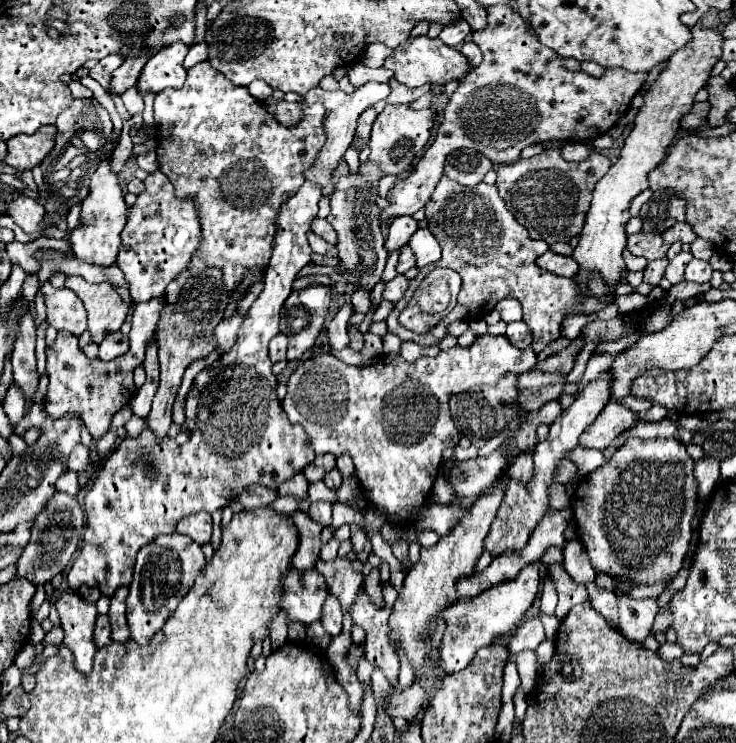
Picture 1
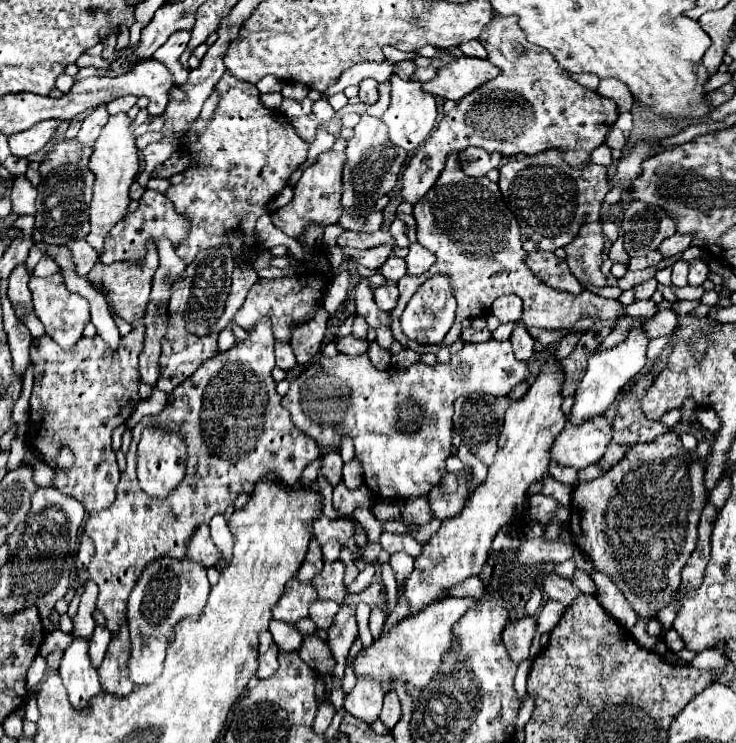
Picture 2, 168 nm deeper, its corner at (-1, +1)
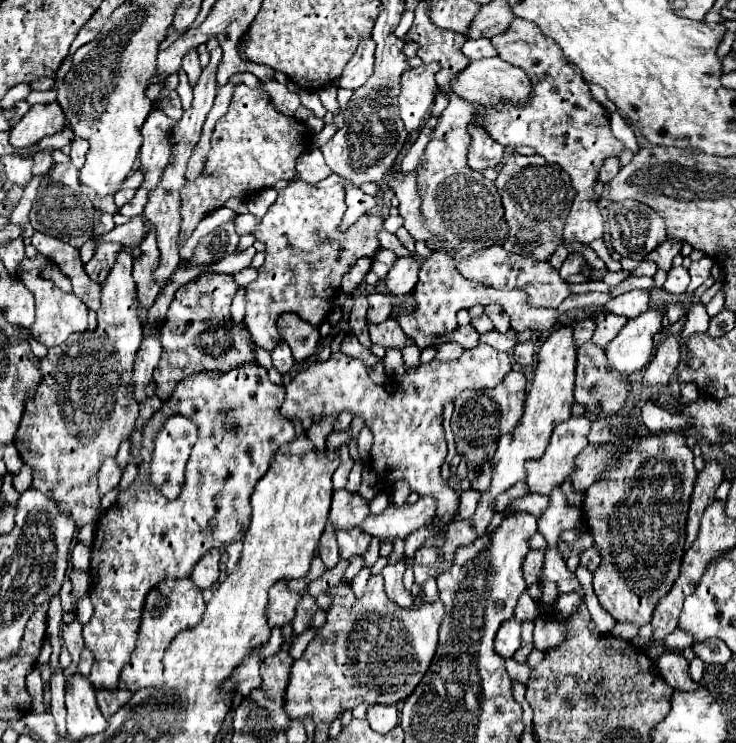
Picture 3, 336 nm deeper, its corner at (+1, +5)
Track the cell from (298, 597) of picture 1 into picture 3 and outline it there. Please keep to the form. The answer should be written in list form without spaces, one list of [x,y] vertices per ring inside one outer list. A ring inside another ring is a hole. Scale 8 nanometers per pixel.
[[[281,580],[269,590],[269,606],[267,606],[267,620],[269,626],[285,626],[293,620],[295,608],[301,600],[301,594],[293,594],[287,588],[287,582]]]

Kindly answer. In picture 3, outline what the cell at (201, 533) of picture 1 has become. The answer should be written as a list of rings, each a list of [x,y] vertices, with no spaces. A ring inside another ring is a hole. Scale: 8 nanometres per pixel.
[[[213,548],[193,568],[191,578],[199,588],[205,590],[205,588],[213,586],[219,580],[219,558],[221,558],[221,552],[217,548]]]

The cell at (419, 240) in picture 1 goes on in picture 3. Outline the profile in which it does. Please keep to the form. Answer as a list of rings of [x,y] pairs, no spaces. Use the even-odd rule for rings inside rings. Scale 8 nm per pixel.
[[[413,256],[397,258],[397,262],[393,264],[393,268],[385,278],[387,290],[395,294],[409,294],[417,282],[419,270],[421,270],[421,264]]]

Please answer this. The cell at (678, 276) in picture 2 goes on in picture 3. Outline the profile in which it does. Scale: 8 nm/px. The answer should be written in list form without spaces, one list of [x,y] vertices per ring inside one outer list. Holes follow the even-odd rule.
[[[677,266],[677,268],[671,268],[669,274],[667,274],[667,282],[663,284],[663,288],[667,292],[673,292],[673,294],[683,294],[685,288],[689,284],[689,274],[687,274],[687,268],[685,266]]]

